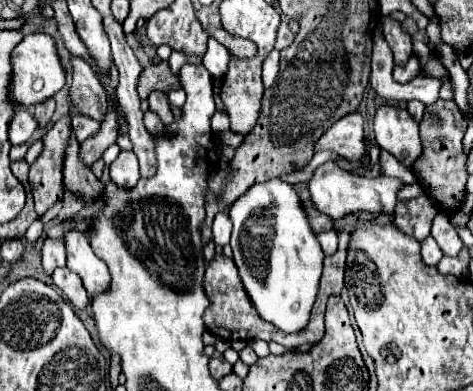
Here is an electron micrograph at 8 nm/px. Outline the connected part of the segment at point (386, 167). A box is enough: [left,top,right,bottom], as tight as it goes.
[379,150,418,184]

